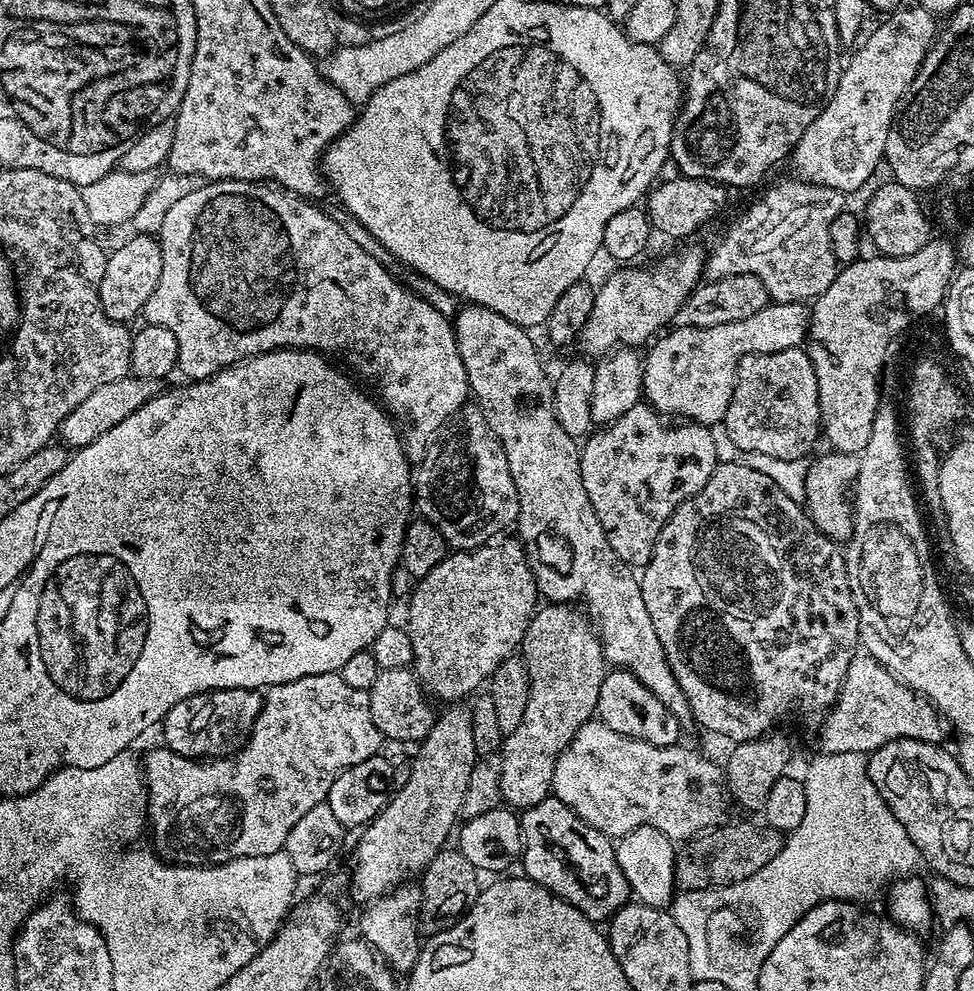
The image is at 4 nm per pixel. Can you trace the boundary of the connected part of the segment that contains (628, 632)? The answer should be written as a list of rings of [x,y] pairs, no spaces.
[[[477,304],[462,308],[454,316],[458,354],[462,354],[462,366],[466,366],[466,378],[475,407],[486,418],[506,454],[506,462],[510,462],[510,478],[514,478],[514,486],[518,490],[518,518],[514,528],[520,531],[518,539],[528,556],[537,593],[553,604],[571,605],[576,602],[572,600],[581,600],[604,648],[605,661],[617,668],[627,668],[634,678],[638,678],[638,682],[642,682],[642,686],[646,686],[646,690],[650,690],[650,694],[654,694],[654,698],[658,698],[658,702],[662,702],[662,706],[666,706],[666,710],[670,710],[670,714],[674,714],[681,725],[691,725],[692,711],[686,702],[686,694],[682,694],[682,686],[678,686],[664,657],[664,647],[662,642],[658,642],[654,622],[650,622],[650,614],[646,611],[646,602],[642,602],[637,573],[622,563],[618,554],[614,554],[610,542],[606,542],[606,530],[602,530],[602,522],[598,522],[598,514],[594,514],[594,506],[590,506],[586,486],[582,486],[581,445],[566,434],[562,426],[558,426],[552,405],[553,381],[540,365],[540,356],[528,337],[531,335],[489,308]]]

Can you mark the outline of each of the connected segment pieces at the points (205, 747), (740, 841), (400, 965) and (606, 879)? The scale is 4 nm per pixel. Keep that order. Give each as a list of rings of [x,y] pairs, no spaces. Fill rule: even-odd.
[[[221,688],[214,692],[199,692],[190,698],[182,698],[182,702],[175,704],[164,716],[163,743],[170,751],[183,756],[193,758],[227,756],[230,752],[227,744],[231,740],[239,741],[251,729],[261,703],[261,697],[246,688]]]
[[[724,822],[707,832],[701,832],[677,851],[677,889],[689,892],[737,884],[750,878],[750,874],[758,874],[758,870],[762,870],[762,866],[766,866],[766,862],[770,862],[774,854],[778,854],[778,850],[782,850],[786,836],[777,828],[769,828],[760,822],[757,824],[728,823]]]
[[[416,882],[397,884],[391,891],[377,900],[367,901],[364,913],[360,916],[359,935],[375,948],[385,964],[396,974],[411,972],[420,953],[422,936],[416,933],[416,920],[420,915],[420,886]]]
[[[549,795],[538,806],[530,806],[519,813],[520,829],[524,839],[522,853],[523,875],[538,886],[550,890],[558,898],[562,898],[570,906],[574,906],[586,918],[594,922],[611,921],[612,916],[623,904],[629,903],[630,893],[626,876],[622,874],[622,866],[618,866],[616,845],[613,837],[602,834],[594,826],[590,826],[582,818],[574,814],[554,795]]]

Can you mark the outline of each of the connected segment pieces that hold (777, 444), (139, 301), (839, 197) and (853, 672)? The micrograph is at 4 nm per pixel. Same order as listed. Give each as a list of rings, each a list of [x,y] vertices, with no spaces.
[[[803,347],[777,352],[751,352],[738,362],[734,394],[726,410],[724,429],[730,434],[730,442],[738,450],[750,450],[754,454],[770,454],[770,458],[803,460],[808,451],[822,436],[820,426],[820,403],[818,402],[818,378],[814,378],[814,366]]]
[[[132,234],[125,244],[111,249],[106,262],[106,274],[102,274],[100,287],[100,305],[102,310],[114,322],[128,324],[135,316],[143,313],[154,286],[158,286],[158,277],[162,275],[162,250],[160,241],[152,234]]]
[[[799,178],[784,180],[772,188],[768,204],[756,204],[744,216],[744,228],[732,224],[728,233],[707,253],[704,270],[709,280],[734,274],[754,274],[778,304],[815,301],[834,282],[838,262],[830,246],[830,222],[845,211],[845,193],[805,184]]]
[[[857,654],[852,657],[835,704],[828,709],[824,723],[818,729],[821,753],[876,752],[886,742],[921,740],[927,744],[943,741],[946,724],[936,707],[913,688],[907,688],[886,670],[873,656]]]

